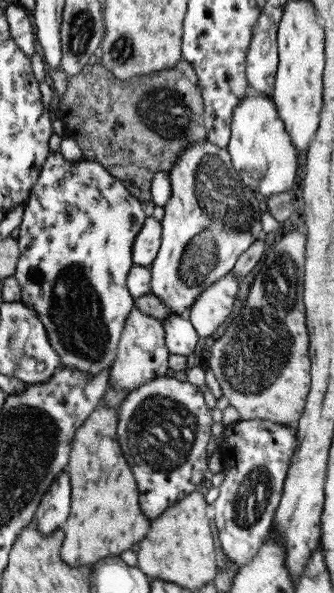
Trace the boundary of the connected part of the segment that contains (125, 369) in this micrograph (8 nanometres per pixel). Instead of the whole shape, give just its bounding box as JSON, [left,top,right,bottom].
[110,307,170,394]

